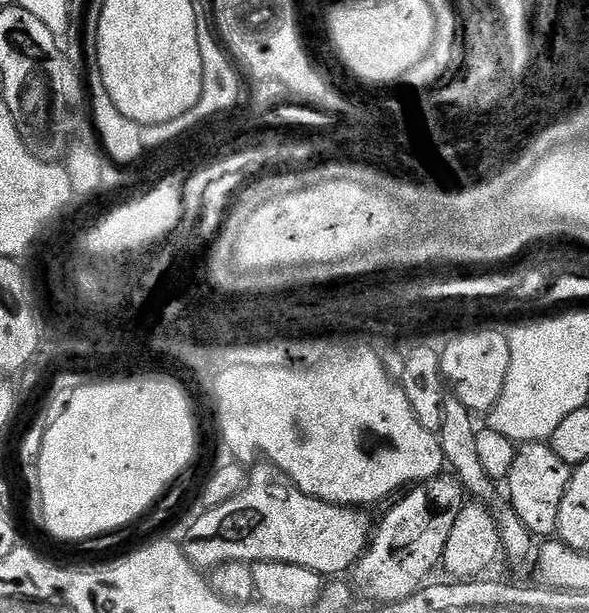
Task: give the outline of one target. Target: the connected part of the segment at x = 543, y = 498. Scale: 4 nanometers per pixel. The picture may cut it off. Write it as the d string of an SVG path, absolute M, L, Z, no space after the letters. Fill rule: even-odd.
M524 442L518 446L516 460L512 460L512 472L504 480L510 493L509 509L520 516L520 524L528 528L535 539L546 540L558 533L560 504L564 504L564 492L568 492L572 467L546 442Z

